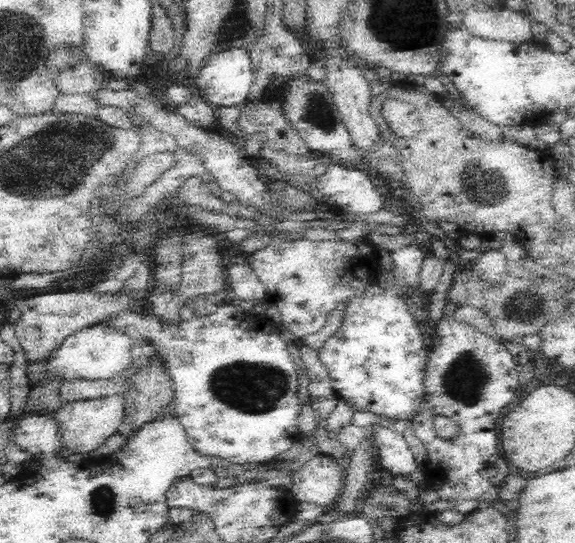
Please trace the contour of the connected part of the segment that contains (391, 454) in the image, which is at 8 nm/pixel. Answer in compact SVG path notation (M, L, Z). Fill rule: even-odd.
M373 425L374 443L378 447L377 457L380 464L377 467L386 471L388 475L397 477L408 477L417 471L414 455L410 450L402 434L384 427L384 425Z

